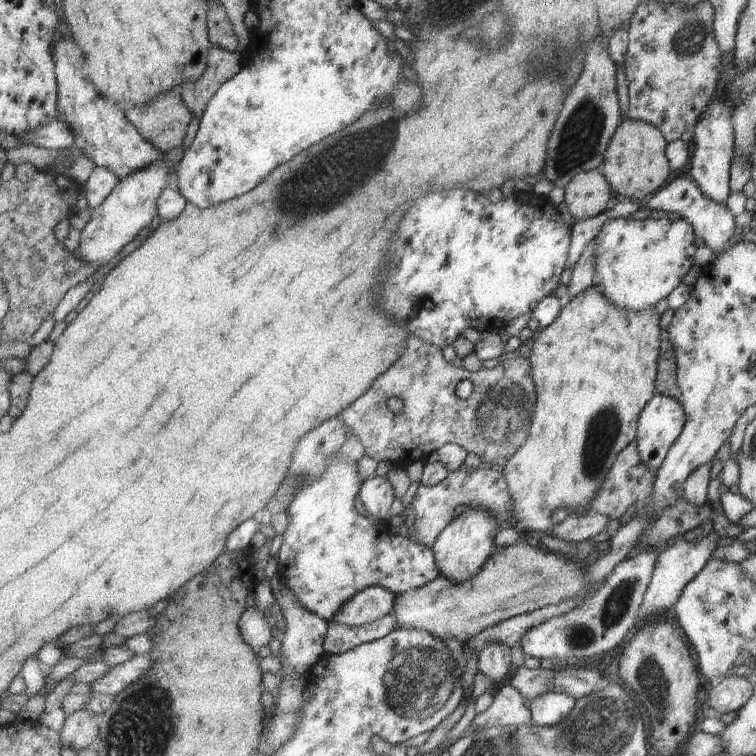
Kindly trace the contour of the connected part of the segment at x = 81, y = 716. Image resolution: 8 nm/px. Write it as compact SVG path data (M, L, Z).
M83 709L69 715L60 733L62 746L77 753L89 748L99 737L100 720L95 720L95 715Z

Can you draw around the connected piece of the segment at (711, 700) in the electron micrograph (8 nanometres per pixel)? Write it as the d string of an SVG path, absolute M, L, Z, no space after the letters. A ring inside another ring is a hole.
M729 676L711 687L707 703L716 716L735 712L749 700L752 692L752 678Z

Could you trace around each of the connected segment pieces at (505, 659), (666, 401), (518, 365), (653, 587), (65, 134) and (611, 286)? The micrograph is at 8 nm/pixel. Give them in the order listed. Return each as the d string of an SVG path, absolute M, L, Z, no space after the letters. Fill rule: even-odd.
M489 642L478 658L478 671L489 677L492 683L505 680L513 664L511 648L501 642Z
M655 394L647 401L639 413L637 436L634 438L638 454L647 469L656 472L660 468L685 424L685 412L678 400Z
M410 337L407 348L403 354L399 354L399 361L377 378L374 386L359 401L353 402L345 412L339 414L339 418L345 422L347 436L359 438L363 442L365 456L377 462L389 461L406 469L413 462L432 459L439 448L455 443L467 450L467 453L472 452L480 457L484 464L505 467L519 446L527 442L537 402L538 392L529 359L516 355L506 356L493 369L483 368L473 373L447 362L437 346L421 338ZM393 397L402 400L402 411L393 413L387 408L387 400Z
M711 532L699 542L684 542L680 538L670 543L667 547L657 551L658 561L655 562L654 572L651 577L650 585L647 586L646 596L643 597L641 608L638 612L638 617L641 623L647 619L653 618L657 612L669 610L673 608L675 601L679 598L681 591L686 587L686 584L705 566L705 563L710 559L712 551L716 548L719 537Z
M53 120L47 126L41 126L35 132L27 132L25 136L15 136L19 144L49 148L51 150L72 149L75 145L75 136L71 128L63 122Z
M619 217L601 228L597 235L597 285L613 304L637 312L651 308L665 298L694 264L694 232L686 220L667 220L667 217L629 220Z

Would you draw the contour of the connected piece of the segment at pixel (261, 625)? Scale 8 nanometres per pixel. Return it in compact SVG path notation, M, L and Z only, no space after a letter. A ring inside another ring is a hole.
M247 608L240 622L240 630L243 638L250 644L251 649L258 653L260 649L267 648L267 644L273 638L271 621L258 608Z

